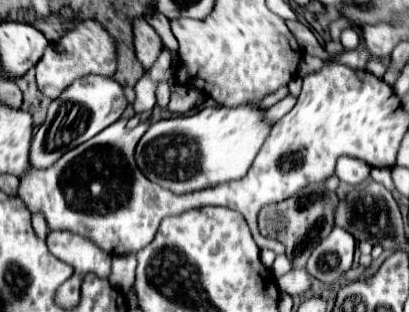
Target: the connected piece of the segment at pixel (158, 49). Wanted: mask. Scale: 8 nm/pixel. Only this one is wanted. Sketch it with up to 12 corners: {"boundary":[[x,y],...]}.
{"boundary":[[134,19],[134,47],[142,65],[162,53],[164,43],[150,23]]}

